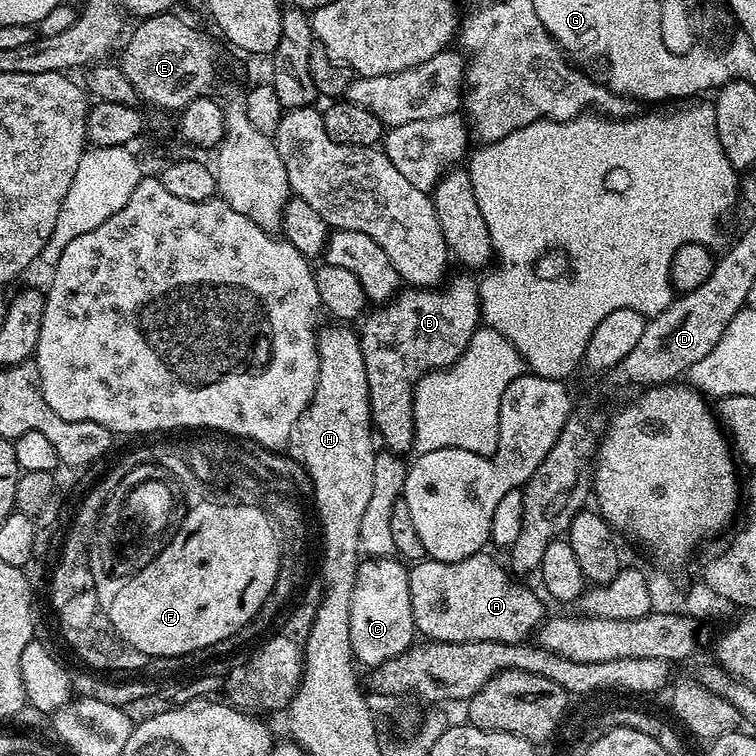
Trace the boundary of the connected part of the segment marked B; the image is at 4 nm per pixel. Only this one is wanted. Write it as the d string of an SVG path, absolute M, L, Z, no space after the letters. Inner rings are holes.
M454 276L443 286L405 287L388 303L373 307L359 325L372 426L382 444L384 439L383 447L393 453L404 454L413 447L412 394L416 383L428 372L445 369L455 363L467 350L476 329L481 327L479 283L468 276Z

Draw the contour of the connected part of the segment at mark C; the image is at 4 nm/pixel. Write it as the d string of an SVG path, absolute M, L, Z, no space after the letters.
M390 556L361 559L356 567L354 594L350 598L350 646L357 665L365 669L377 668L382 662L390 662L398 654L412 647L417 639L414 610L410 610L410 582L408 568L399 559Z

